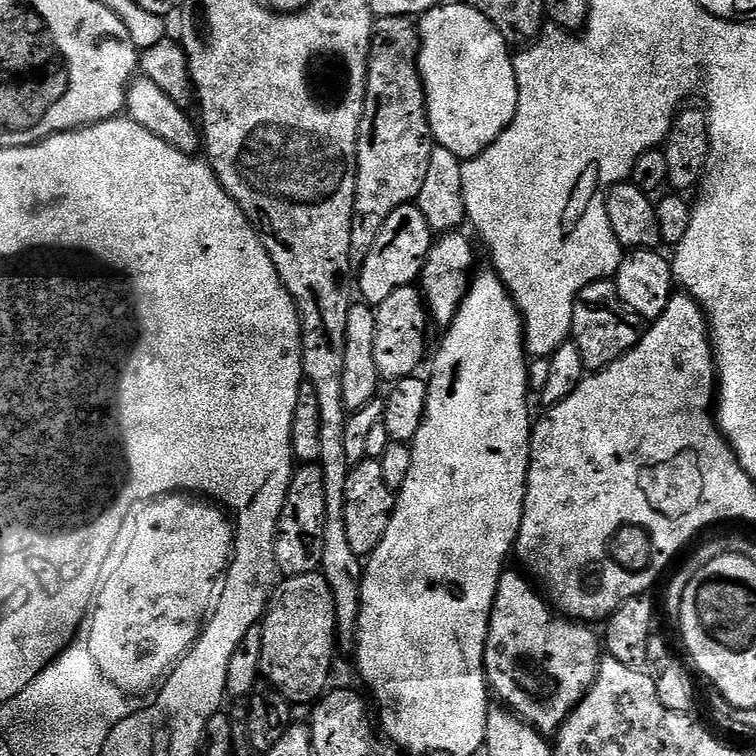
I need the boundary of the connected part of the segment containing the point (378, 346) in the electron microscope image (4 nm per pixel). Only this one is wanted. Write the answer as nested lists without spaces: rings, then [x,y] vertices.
[[[409,286],[394,290],[386,302],[375,305],[376,329],[374,330],[374,362],[381,381],[395,382],[413,375],[424,360],[428,348],[430,317],[419,287]]]

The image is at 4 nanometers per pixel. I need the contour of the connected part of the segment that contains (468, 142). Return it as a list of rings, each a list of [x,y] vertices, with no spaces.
[[[447,2],[436,9],[429,10],[428,13],[419,17],[418,27],[420,29],[420,77],[424,79],[424,93],[428,103],[428,121],[430,122],[433,141],[439,147],[450,150],[461,162],[474,158],[478,154],[482,154],[482,150],[489,148],[498,138],[498,134],[502,134],[502,130],[506,130],[506,126],[510,126],[510,122],[518,110],[518,82],[512,65],[513,53],[510,51],[510,45],[507,40],[502,38],[502,34],[494,26],[494,22],[490,22],[490,18],[486,18],[486,14],[478,14],[478,10],[474,10],[467,2],[460,2],[460,4]]]

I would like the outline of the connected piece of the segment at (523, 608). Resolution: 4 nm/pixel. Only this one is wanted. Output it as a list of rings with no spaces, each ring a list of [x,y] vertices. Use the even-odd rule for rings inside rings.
[[[523,571],[501,572],[488,623],[488,637],[484,647],[484,674],[495,699],[497,696],[501,705],[507,706],[545,738],[555,737],[568,715],[580,705],[582,698],[596,681],[602,659],[602,640],[588,628],[591,627],[587,623],[557,615]]]

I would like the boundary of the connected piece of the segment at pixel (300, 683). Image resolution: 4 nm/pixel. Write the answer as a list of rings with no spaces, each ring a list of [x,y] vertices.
[[[317,570],[281,579],[272,590],[259,627],[262,630],[261,677],[279,690],[289,704],[311,705],[329,691],[332,655],[338,652],[338,629],[334,594],[323,572]]]

